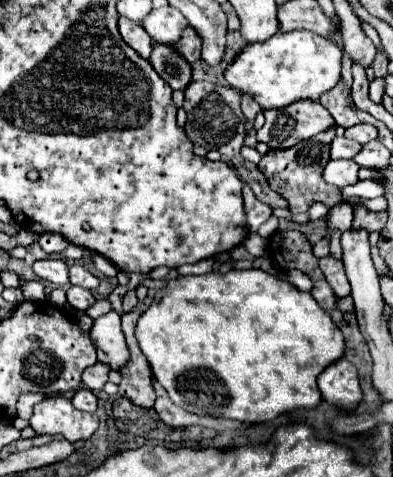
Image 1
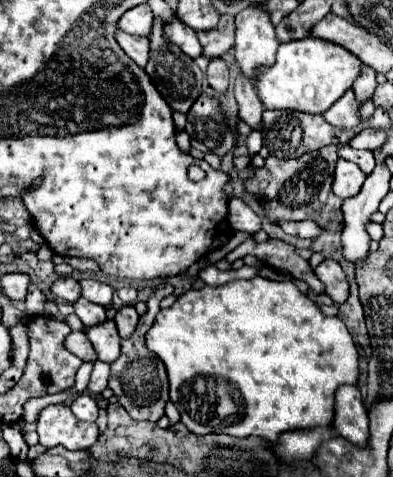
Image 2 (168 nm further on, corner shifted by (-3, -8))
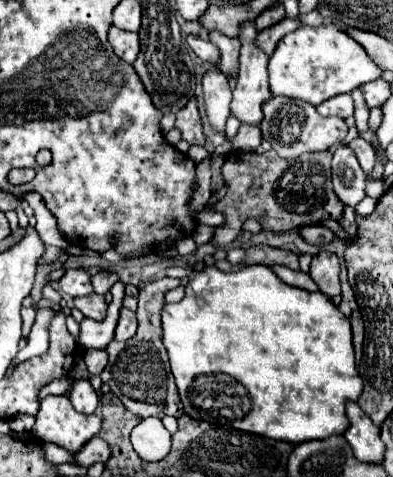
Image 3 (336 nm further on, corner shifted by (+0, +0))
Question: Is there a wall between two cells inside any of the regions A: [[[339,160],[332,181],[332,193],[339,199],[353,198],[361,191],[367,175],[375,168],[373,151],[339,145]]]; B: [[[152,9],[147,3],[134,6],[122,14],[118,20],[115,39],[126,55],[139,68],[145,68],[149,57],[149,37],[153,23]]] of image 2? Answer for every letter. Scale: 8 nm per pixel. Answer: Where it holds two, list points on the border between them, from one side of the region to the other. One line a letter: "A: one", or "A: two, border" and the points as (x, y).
A: two, border (339, 158), (352, 161), (366, 175)
B: two, border (118, 29), (132, 35), (148, 37)

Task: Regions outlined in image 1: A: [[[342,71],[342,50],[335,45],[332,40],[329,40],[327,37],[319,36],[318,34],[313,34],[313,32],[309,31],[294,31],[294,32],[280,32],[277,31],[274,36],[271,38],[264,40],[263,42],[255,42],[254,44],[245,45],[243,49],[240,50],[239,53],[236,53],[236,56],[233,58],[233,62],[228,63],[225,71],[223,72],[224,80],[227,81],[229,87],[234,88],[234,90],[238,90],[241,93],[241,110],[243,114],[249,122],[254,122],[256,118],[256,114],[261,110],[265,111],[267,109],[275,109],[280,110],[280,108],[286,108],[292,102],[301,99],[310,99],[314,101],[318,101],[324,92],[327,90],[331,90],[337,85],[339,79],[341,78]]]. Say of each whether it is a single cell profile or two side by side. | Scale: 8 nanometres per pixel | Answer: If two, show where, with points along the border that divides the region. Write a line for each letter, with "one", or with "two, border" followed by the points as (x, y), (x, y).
A: two, border (241, 93), (246, 93), (262, 109)

